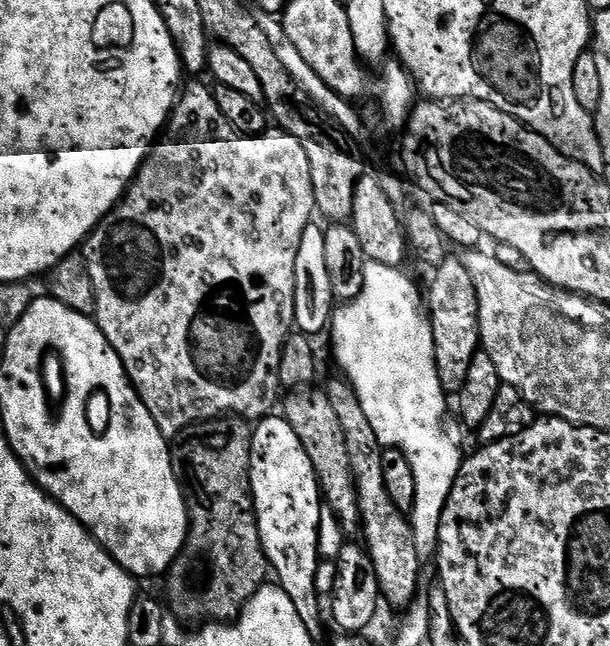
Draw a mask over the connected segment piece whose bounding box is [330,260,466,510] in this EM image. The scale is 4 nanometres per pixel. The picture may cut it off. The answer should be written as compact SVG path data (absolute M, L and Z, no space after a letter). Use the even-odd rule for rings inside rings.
M368 260L364 265L362 294L335 309L330 321L331 332L336 360L345 372L341 373L358 394L358 402L362 402L362 410L366 410L366 418L370 418L370 426L374 426L378 442L384 448L402 450L410 462L410 470L414 470L414 509L444 508L460 473L460 465L466 459L466 452L460 449L461 425L448 424L449 397L438 378L434 334L429 313L422 303L421 290L416 289L415 282L404 270Z

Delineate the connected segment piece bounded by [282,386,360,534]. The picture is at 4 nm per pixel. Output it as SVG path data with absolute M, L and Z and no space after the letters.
M316 386L297 388L283 397L282 408L283 404L284 419L290 422L290 426L294 426L294 432L298 434L298 438L302 438L306 454L310 454L323 503L336 512L345 533L352 534L360 524L360 511L356 505L356 483L350 470L350 453L346 451L346 434L342 430L342 422L338 422L338 413L334 406L330 406L327 391L320 389L319 392Z

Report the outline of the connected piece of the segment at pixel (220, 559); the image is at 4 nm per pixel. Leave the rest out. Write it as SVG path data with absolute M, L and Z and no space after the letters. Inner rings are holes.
M231 414L194 424L180 433L174 444L176 479L180 481L188 504L188 537L176 561L166 573L167 607L181 622L231 622L239 616L246 602L269 579L270 565L258 534L256 507L250 482L250 450L253 425Z

